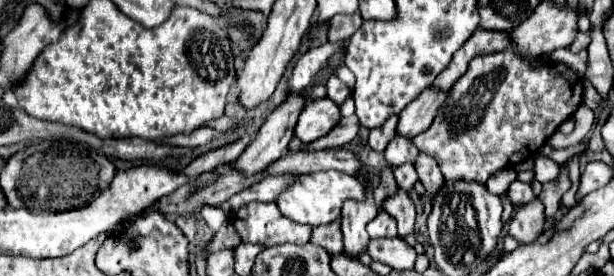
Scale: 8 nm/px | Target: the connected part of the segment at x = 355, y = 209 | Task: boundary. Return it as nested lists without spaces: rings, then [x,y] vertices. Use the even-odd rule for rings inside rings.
[[[368,179],[368,199],[364,203],[346,201],[342,207],[342,233],[344,233],[344,253],[358,259],[358,255],[366,253],[366,245],[370,243],[366,225],[376,217],[378,209],[372,199],[372,189],[376,187],[376,179]]]

